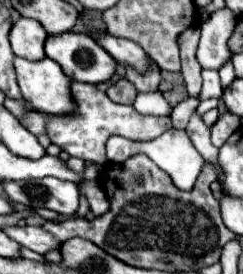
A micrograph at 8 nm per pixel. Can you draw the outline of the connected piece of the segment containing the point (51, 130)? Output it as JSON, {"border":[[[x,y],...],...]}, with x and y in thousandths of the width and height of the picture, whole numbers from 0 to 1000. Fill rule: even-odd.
{"border":[[[288,303],[288,339],[313,376],[313,398],[272,420],[198,420],[189,485],[222,529],[239,529],[255,551],[272,551],[288,573],[329,573],[346,588],[428,602],[444,588],[436,573],[436,515],[461,493],[494,493],[519,507],[560,515],[609,515],[708,464],[700,427],[642,427],[642,420],[584,420],[543,383],[486,383],[444,361],[428,332],[412,332],[395,310],[362,303]]]}

